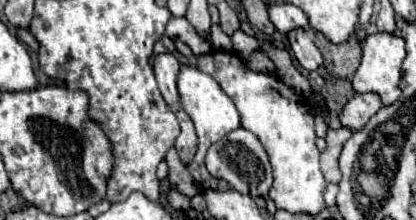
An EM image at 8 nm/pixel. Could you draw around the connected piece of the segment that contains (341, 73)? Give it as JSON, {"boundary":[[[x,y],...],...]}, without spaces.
{"boundary":[[[315,34],[315,46],[321,50],[325,68],[333,78],[351,78],[361,62],[361,44],[351,36],[343,44],[331,44],[323,34]]]}

